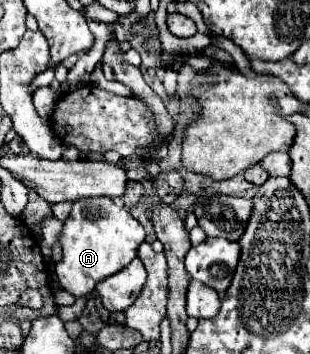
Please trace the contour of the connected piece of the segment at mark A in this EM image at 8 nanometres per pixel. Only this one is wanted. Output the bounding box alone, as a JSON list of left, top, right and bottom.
[55,197,145,297]

